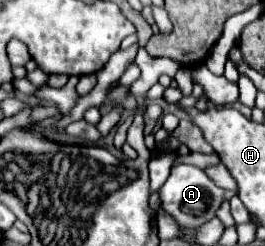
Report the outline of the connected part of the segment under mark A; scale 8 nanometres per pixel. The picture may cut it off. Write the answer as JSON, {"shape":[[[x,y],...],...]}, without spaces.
{"shape":[[[179,163],[171,169],[169,179],[165,181],[165,185],[161,187],[161,201],[163,201],[163,209],[175,217],[175,221],[181,227],[197,227],[209,219],[215,217],[217,209],[223,205],[225,199],[231,199],[233,193],[227,189],[217,187],[209,175],[197,167],[197,165],[187,165],[187,163]]]}

